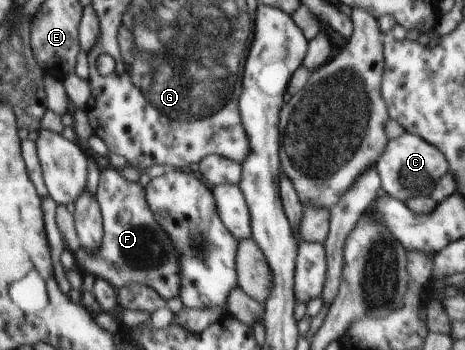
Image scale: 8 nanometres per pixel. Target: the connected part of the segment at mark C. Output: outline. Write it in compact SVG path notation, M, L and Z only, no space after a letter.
M412 133L389 139L376 162L375 170L380 178L381 190L395 200L404 202L418 196L430 197L440 178L449 172L446 156Z

